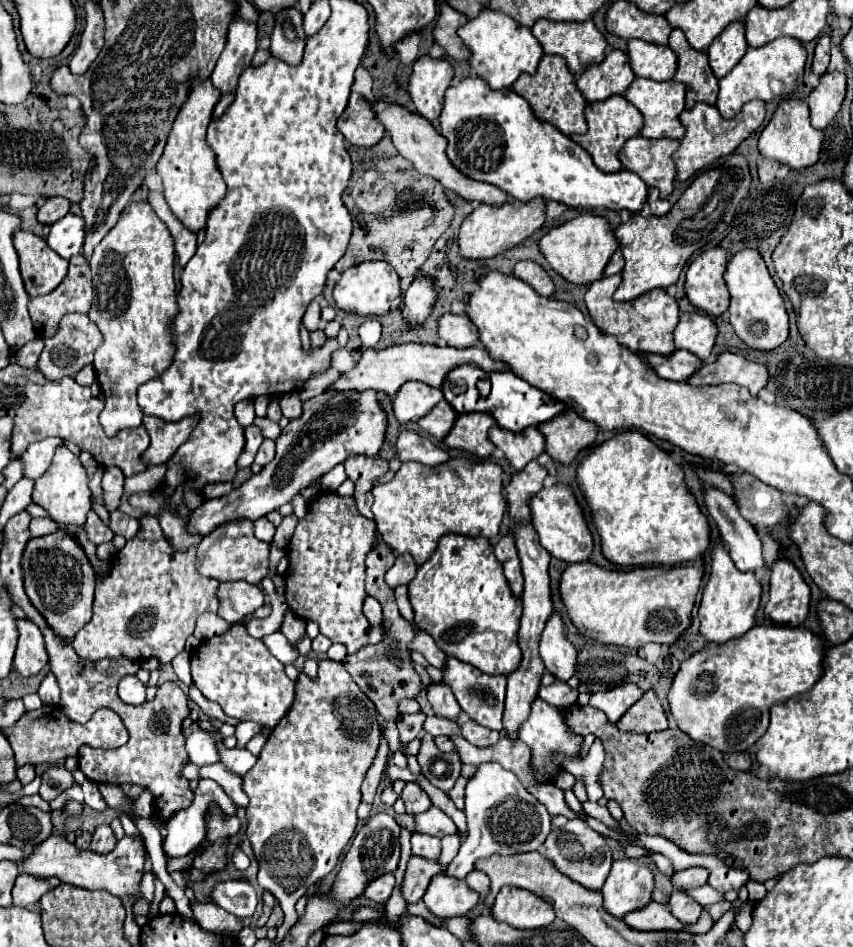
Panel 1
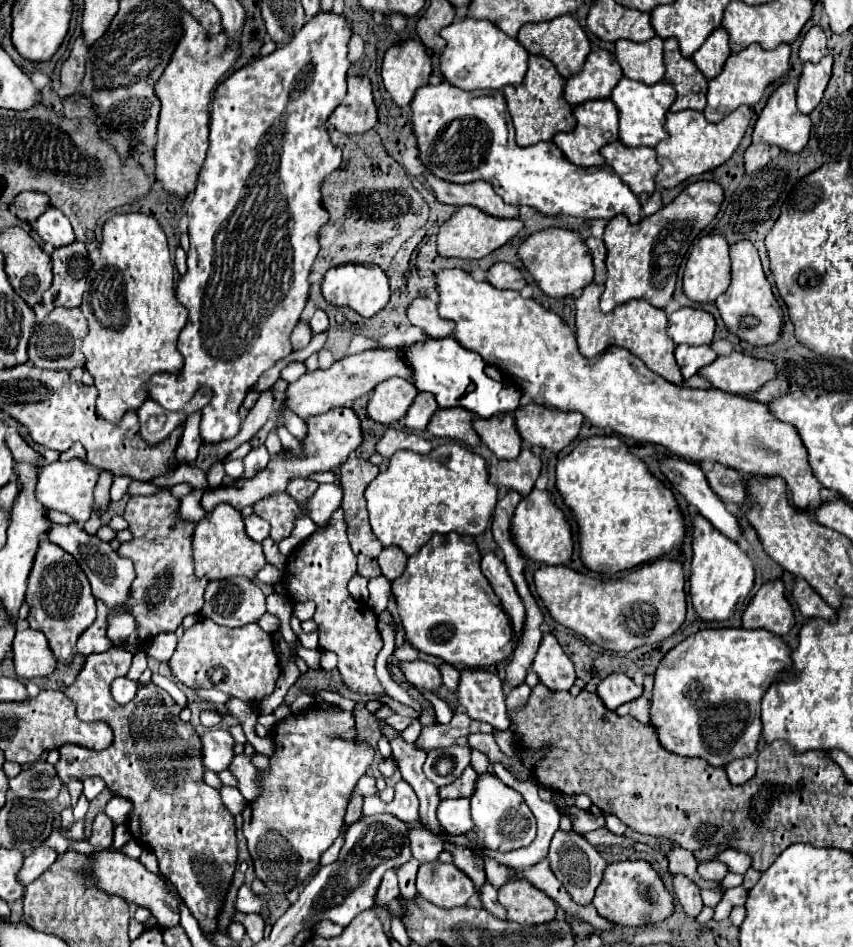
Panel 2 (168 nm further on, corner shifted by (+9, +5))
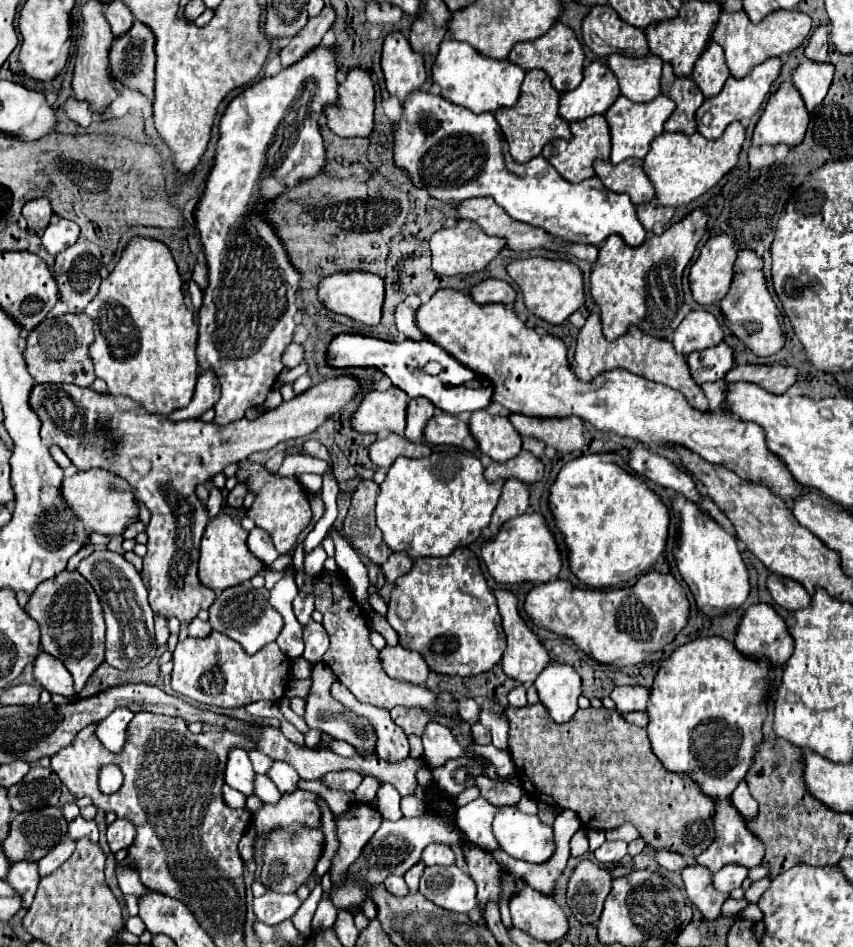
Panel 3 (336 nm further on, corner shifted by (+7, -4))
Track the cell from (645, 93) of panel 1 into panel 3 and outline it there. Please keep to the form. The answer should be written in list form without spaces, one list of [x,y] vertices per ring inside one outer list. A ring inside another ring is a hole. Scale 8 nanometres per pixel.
[[[620,95],[616,99],[616,103],[604,115],[610,123],[610,135],[612,135],[610,161],[620,163],[630,157],[638,157],[638,159],[646,157],[650,143],[654,141],[654,137],[658,137],[664,131],[664,123],[672,113],[674,113],[674,101],[670,101],[664,95],[660,95],[648,103],[634,103],[634,101],[628,101],[624,95]]]

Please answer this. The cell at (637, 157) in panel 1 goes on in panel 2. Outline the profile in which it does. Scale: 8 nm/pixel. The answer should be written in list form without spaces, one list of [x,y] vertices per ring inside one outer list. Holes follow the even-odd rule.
[[[616,140],[600,148],[600,154],[604,156],[606,164],[612,166],[614,172],[632,188],[636,196],[644,192],[646,194],[654,192],[656,188],[654,176],[660,170],[654,148],[646,148],[646,146],[628,148]]]

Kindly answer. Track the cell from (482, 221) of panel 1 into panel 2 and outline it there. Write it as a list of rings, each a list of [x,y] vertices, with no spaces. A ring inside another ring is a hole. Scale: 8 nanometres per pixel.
[[[462,206],[458,212],[454,212],[450,216],[450,220],[446,220],[440,230],[438,230],[438,254],[444,258],[484,258],[490,252],[494,252],[496,248],[500,248],[502,244],[506,244],[512,236],[516,236],[520,230],[524,228],[522,220],[506,220],[506,218],[492,218],[486,216],[482,210],[474,208],[474,206]]]

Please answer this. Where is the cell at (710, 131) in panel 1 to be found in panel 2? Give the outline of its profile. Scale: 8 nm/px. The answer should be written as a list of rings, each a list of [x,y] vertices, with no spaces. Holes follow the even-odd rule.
[[[740,106],[722,122],[710,124],[704,118],[704,114],[696,112],[696,110],[682,110],[676,114],[668,112],[666,122],[664,122],[664,128],[668,132],[668,140],[662,140],[654,148],[658,162],[662,166],[660,172],[656,174],[656,184],[660,184],[662,188],[674,188],[692,176],[700,176],[704,172],[718,168],[720,164],[724,164],[738,148],[744,132],[750,124],[750,116],[752,116],[750,108]]]

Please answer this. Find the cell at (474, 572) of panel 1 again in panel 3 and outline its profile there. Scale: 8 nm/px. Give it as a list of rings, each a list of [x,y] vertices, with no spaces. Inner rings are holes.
[[[456,549],[450,559],[416,559],[410,573],[394,583],[388,623],[396,629],[402,647],[420,653],[430,671],[444,675],[486,673],[500,663],[506,649],[496,598],[468,549]],[[422,567],[430,569],[422,571]]]

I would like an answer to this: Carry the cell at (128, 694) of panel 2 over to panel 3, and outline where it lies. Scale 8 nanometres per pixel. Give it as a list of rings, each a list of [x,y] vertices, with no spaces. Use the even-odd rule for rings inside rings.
[[[126,707],[114,709],[106,719],[100,721],[96,735],[108,751],[120,751],[126,743],[126,727],[132,721],[134,713]]]

